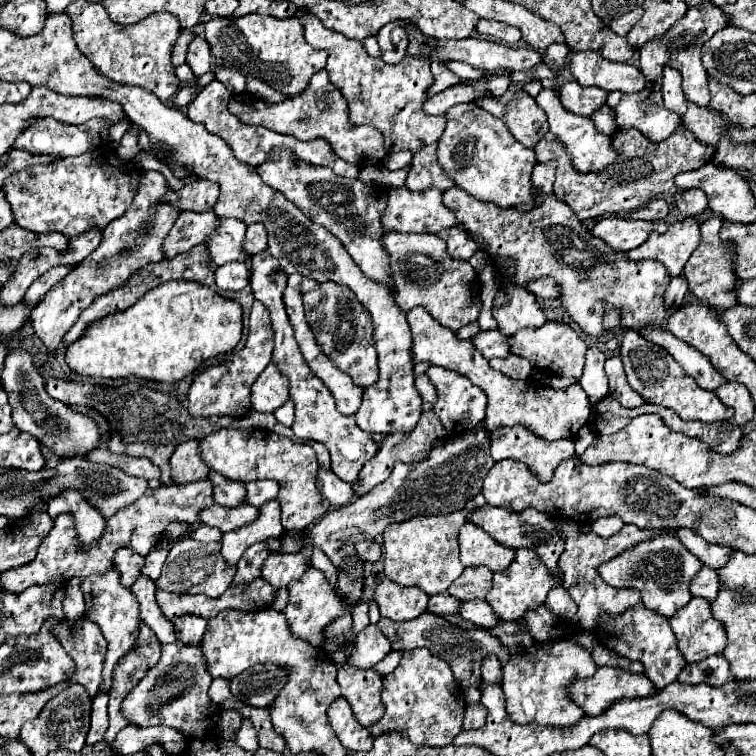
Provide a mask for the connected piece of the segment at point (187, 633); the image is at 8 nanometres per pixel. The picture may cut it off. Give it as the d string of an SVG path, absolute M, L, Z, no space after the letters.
M184 615L174 621L176 629L176 639L188 645L198 645L202 641L202 635L206 631L206 619L196 617L196 615Z

